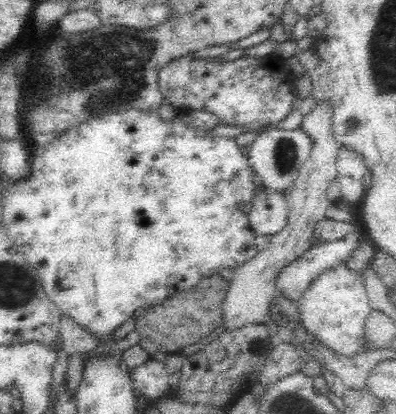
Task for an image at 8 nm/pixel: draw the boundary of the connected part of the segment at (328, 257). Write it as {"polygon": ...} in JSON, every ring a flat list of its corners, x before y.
{"polygon":[[353,233,341,241,321,242,321,245,309,248,299,259,279,272,276,290,285,297,298,301,317,275,321,275,325,269,337,263,344,263,356,249,359,241,360,234]]}

